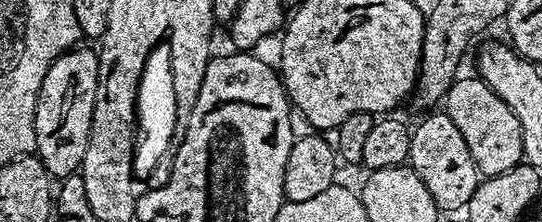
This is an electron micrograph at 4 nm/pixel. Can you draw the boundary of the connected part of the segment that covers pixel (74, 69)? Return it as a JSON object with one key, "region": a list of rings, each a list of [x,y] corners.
{"region":[[[72,47],[49,67],[35,104],[34,152],[52,178],[80,172],[93,123],[93,107],[99,86],[99,55],[94,48]]]}

